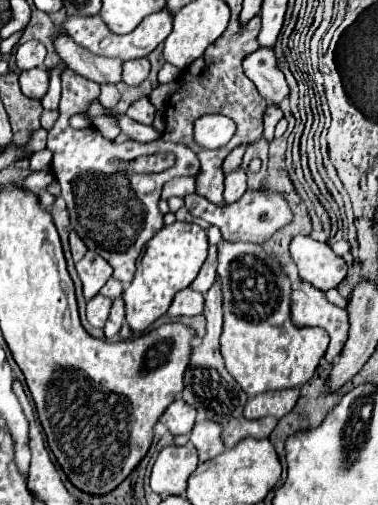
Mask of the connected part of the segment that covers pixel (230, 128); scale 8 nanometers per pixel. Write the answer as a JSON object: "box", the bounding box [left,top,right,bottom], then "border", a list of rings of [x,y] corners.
{"box":[193,115,236,149],"border":[[[204,115],[196,119],[193,127],[194,140],[204,149],[224,147],[236,131],[236,123],[224,115]]]}

